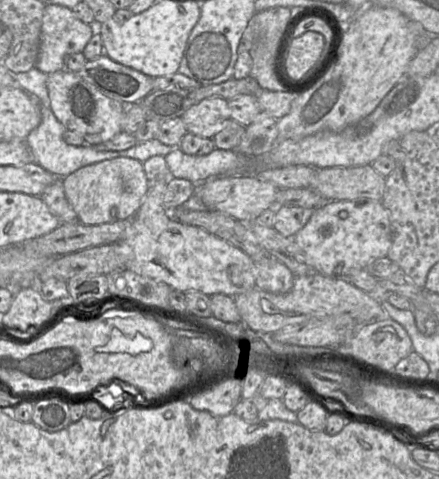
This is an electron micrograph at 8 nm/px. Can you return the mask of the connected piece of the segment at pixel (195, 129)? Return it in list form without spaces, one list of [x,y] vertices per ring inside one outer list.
[[[221,97],[203,99],[191,106],[181,118],[187,132],[202,138],[213,138],[231,119],[228,101]]]

